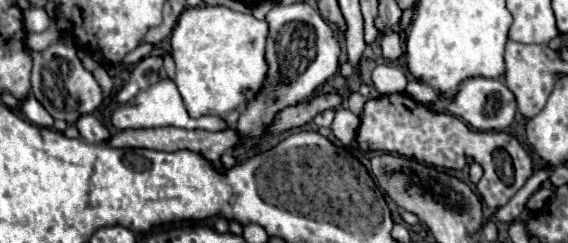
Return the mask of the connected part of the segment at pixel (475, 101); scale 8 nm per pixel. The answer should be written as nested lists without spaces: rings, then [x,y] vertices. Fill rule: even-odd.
[[[486,77],[466,79],[458,87],[456,97],[452,101],[442,101],[442,107],[452,115],[462,117],[476,131],[502,131],[514,121],[516,115],[516,99],[512,91],[500,79],[486,79]]]

